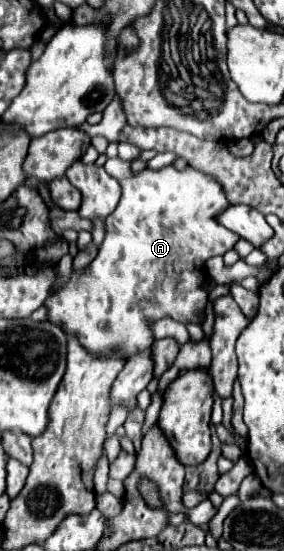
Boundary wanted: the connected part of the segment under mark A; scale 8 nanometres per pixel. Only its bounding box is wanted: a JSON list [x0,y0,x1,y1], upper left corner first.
[44,157,240,359]

